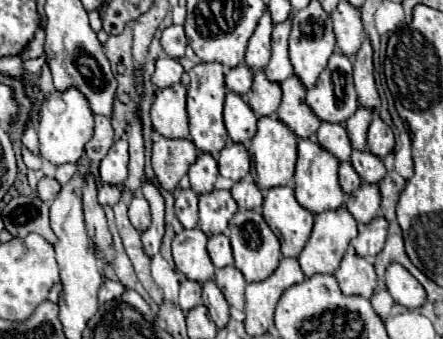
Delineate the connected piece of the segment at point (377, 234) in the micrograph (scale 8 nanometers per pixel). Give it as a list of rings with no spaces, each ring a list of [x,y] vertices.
[[[375,217],[371,223],[361,225],[359,235],[351,241],[353,249],[359,253],[359,257],[375,257],[381,253],[387,237],[387,221],[385,217]]]

